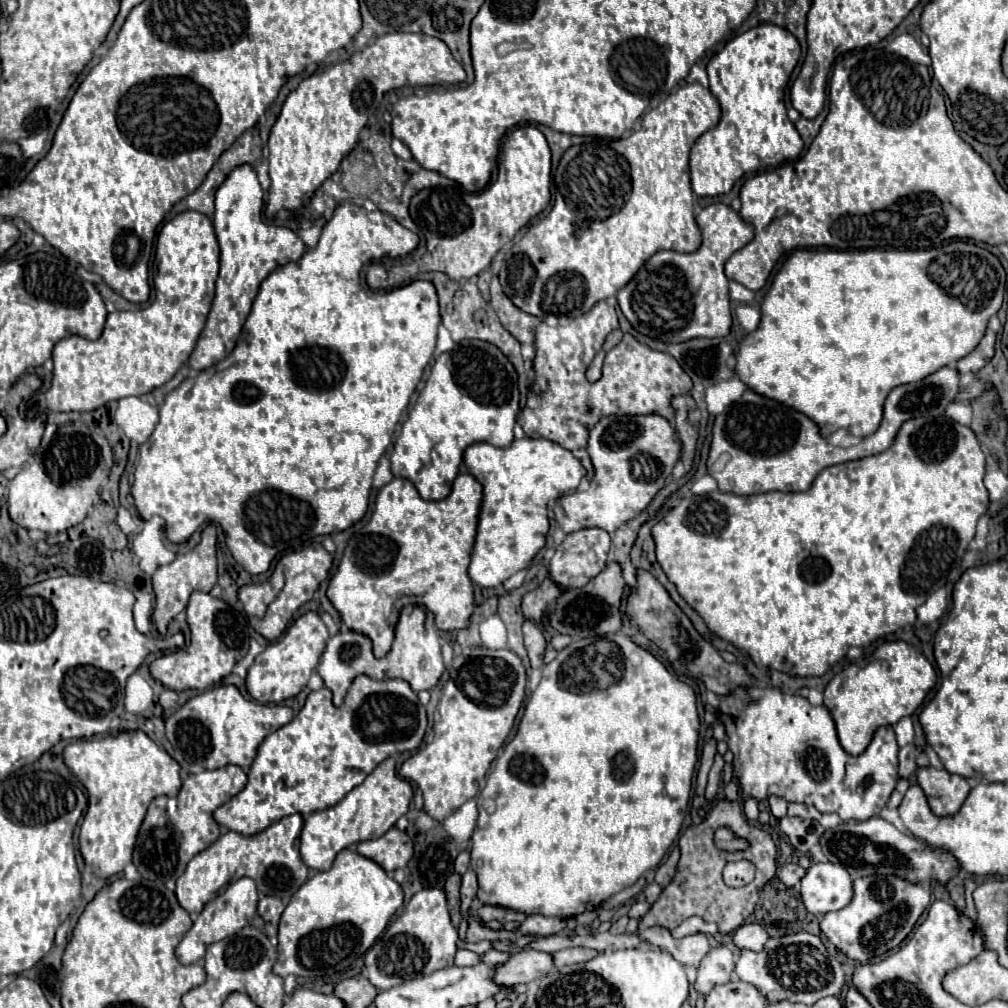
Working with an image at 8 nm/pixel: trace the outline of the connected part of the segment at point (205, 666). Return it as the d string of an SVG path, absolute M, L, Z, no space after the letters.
M193 591L187 605L187 623L191 627L189 647L167 653L151 663L151 677L161 681L173 691L185 689L209 689L227 677L237 661L241 661L249 651L249 623L247 615L235 611L223 599L217 599L203 591Z

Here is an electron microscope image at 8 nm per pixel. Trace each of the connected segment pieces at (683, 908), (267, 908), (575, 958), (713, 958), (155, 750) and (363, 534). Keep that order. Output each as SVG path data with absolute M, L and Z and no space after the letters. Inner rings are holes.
M721 797L717 801L717 805L711 809L711 813L707 815L707 819L703 819L699 825L691 825L679 839L679 849L681 849L681 859L677 865L677 875L673 877L673 881L663 889L661 897L653 903L651 911L647 915L641 917L639 921L639 929L647 929L653 925L665 927L665 929L673 929L677 927L683 919L691 917L691 915L699 915L707 921L713 921L719 925L719 933L727 935L735 929L739 929L743 925L743 921L753 913L755 903L759 899L759 889L771 881L775 877L777 871L777 847L771 839L771 835L761 829L761 827L751 827L741 811L739 801L729 801L725 797ZM717 827L731 827L737 835L743 835L745 839L751 841L749 851L737 851L737 853L727 853L721 851L717 847L713 847L713 833ZM739 859L747 859L755 865L757 873L755 879L751 883L747 883L745 887L727 887L723 883L723 867L729 861L739 861Z
M261 895L259 897L259 915L267 921L267 923L279 923L279 917L283 913L285 905L281 903L281 899L271 897L271 895Z
M571 947L571 949L557 951L553 955L553 961L555 961L555 967L563 967L563 965L573 965L573 963L585 963L585 961L593 959L595 955L597 955L597 951L593 951L593 949Z
M723 945L723 947L711 949L699 965L699 975L697 975L697 981L695 981L695 989L705 995L715 985L729 981L733 971L735 971L735 957L727 947Z
M141 730L123 731L103 739L79 739L63 749L69 771L87 792L88 808L79 833L79 849L95 875L107 879L121 873L129 863L135 839L149 803L159 797L175 797L181 789L177 761L157 747Z
M457 475L453 481L453 491L449 497L439 501L425 501L415 491L413 483L407 479L393 479L385 487L381 487L375 511L371 515L371 521L355 535L351 537L343 559L337 567L337 573L329 581L327 597L335 605L335 609L341 613L341 619L345 625L353 631L359 631L363 635L369 635L373 641L373 653L377 657L385 657L391 649L391 639L395 635L397 617L393 617L391 605L395 609L395 603L405 595L421 595L421 605L425 605L431 613L435 613L435 625L441 631L459 631L467 629L471 625L471 615L475 611L475 591L473 583L469 579L469 561L471 561L471 549L477 535L477 517L481 511L483 501L483 487L473 475Z

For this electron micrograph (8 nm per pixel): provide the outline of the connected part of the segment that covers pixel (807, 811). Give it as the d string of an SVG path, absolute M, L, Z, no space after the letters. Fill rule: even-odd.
M789 803L789 817L809 817L809 819L819 819L821 813L803 805L803 803Z

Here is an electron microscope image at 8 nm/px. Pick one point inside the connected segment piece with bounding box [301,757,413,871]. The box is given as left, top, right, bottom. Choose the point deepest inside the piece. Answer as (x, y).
(371, 809)

